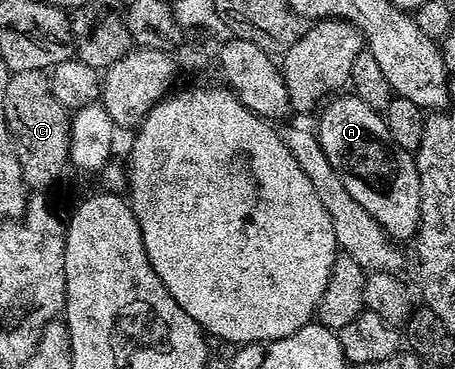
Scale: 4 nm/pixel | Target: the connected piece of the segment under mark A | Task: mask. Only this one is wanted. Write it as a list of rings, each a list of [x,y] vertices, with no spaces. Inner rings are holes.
[[[335,95],[322,106],[317,136],[325,151],[325,159],[333,163],[345,191],[377,219],[388,237],[404,243],[416,236],[421,215],[421,183],[415,158],[389,136],[389,127],[380,110],[369,107],[360,97]],[[323,113],[323,114],[322,114]]]

